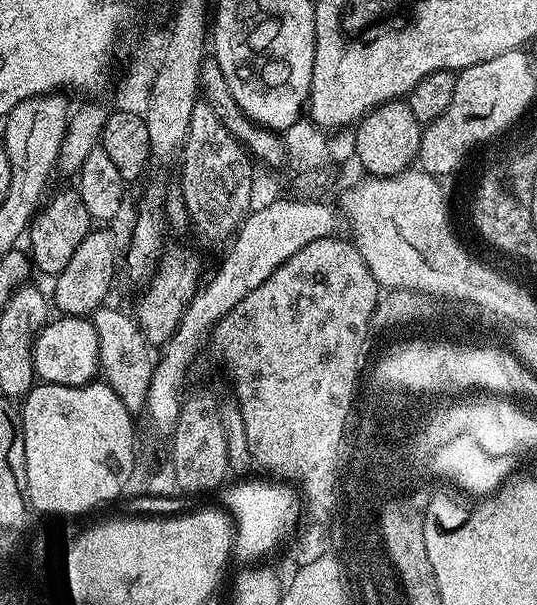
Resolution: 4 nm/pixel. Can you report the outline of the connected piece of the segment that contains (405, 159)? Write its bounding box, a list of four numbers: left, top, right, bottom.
[354,100,423,178]

